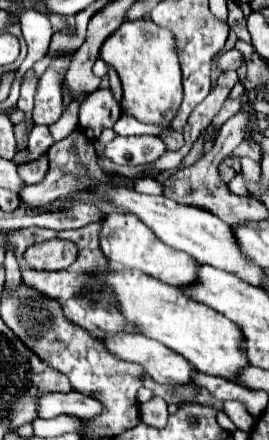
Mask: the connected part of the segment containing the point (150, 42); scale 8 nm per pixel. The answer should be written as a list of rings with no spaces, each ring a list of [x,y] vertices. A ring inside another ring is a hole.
[[[149,20],[123,22],[101,46],[101,58],[115,68],[123,84],[121,110],[145,124],[169,128],[183,102],[181,68],[173,34]]]

